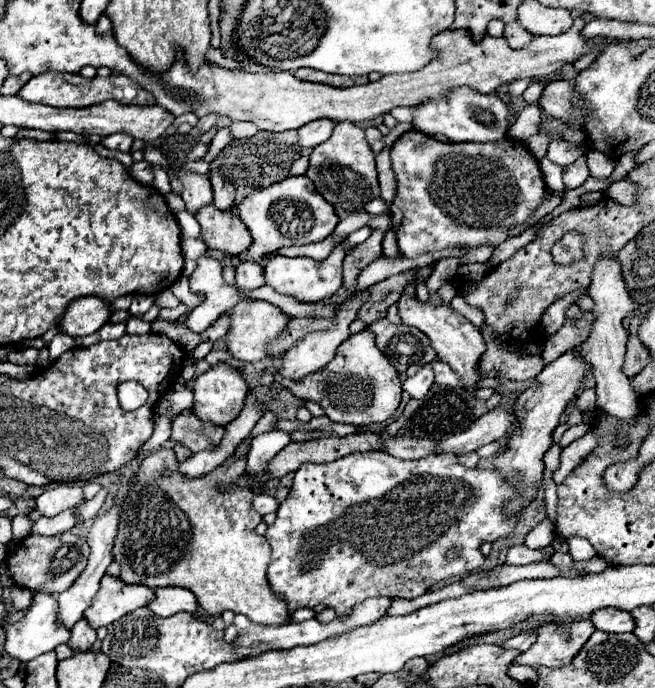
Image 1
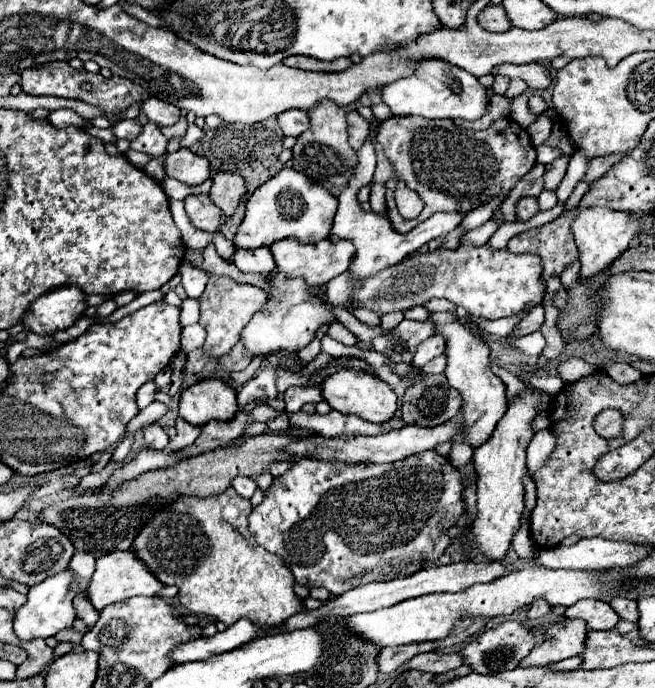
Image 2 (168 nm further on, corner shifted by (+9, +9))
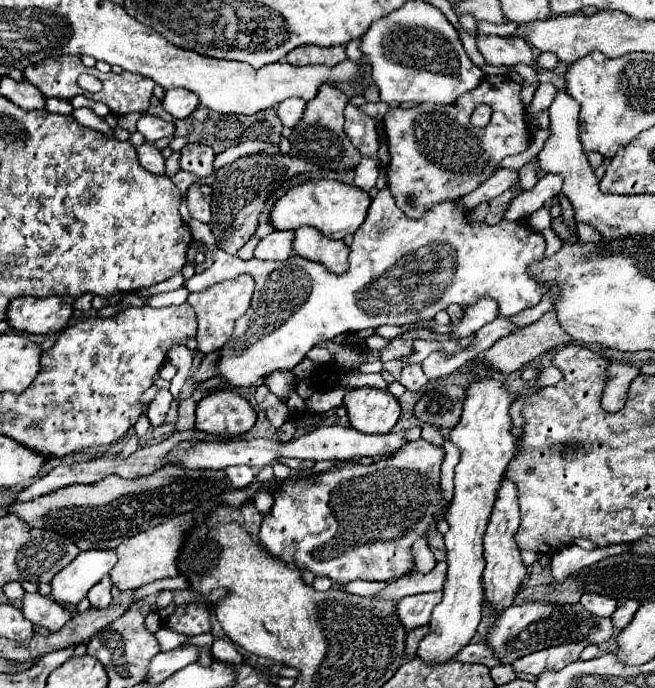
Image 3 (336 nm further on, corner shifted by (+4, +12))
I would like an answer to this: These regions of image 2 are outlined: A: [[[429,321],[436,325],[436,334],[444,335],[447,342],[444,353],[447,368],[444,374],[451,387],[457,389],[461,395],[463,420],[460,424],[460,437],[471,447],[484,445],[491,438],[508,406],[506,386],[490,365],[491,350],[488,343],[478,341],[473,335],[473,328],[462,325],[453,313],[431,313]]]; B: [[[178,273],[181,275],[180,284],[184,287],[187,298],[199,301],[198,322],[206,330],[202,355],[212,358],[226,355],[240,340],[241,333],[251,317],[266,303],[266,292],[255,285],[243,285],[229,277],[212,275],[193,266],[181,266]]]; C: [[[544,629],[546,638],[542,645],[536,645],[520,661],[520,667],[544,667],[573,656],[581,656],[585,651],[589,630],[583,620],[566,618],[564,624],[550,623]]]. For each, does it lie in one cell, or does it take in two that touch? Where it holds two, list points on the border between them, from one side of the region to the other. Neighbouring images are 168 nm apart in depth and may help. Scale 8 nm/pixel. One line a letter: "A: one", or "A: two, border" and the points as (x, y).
A: one
B: two, border (210, 274), (205, 283), (204, 291), (197, 298)
C: one

